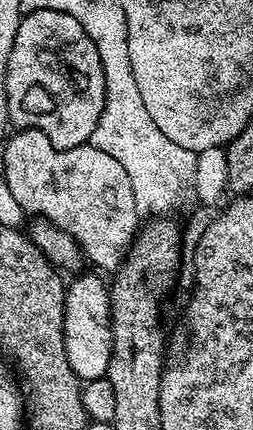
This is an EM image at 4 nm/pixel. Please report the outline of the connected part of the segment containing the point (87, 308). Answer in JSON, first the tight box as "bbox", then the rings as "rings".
{"bbox":[64,276,112,382],"rings":[[[80,276],[67,285],[64,293],[64,345],[66,358],[81,382],[102,380],[108,375],[108,363],[112,357],[112,302],[109,289],[96,276]]]}

